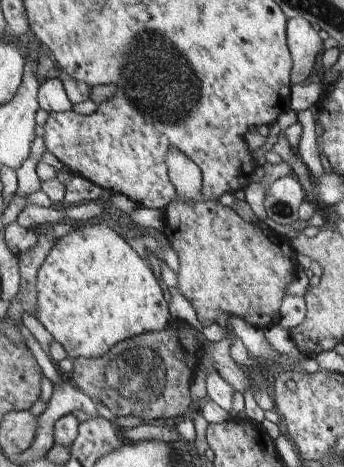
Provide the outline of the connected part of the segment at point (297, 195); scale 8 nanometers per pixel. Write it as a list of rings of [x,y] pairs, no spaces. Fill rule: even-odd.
[[[288,174],[274,181],[267,190],[268,215],[280,223],[290,225],[299,220],[298,209],[306,201],[306,193],[296,175]]]

